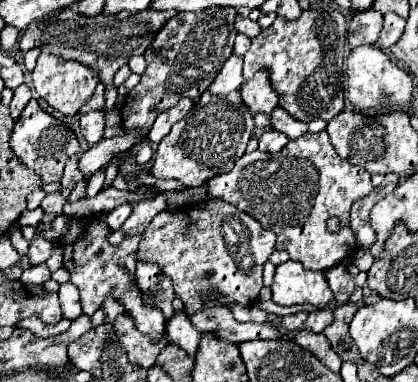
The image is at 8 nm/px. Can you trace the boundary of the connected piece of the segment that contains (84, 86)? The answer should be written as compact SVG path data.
M42 52L36 60L36 68L32 70L32 84L40 98L44 98L52 108L60 110L62 114L76 114L80 106L92 96L96 84L98 84L98 72L80 64L80 62L70 62L60 56L52 56Z

